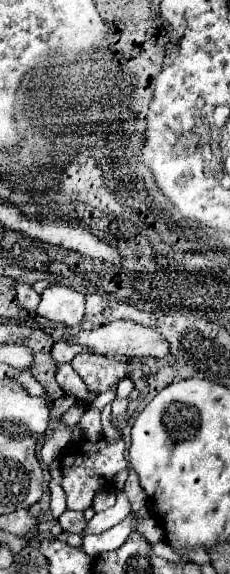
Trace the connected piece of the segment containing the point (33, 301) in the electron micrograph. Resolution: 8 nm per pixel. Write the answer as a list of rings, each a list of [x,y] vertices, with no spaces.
[[[17,284],[17,300],[19,300],[19,304],[23,308],[27,308],[29,312],[33,312],[39,306],[41,294],[37,294],[31,284]]]

